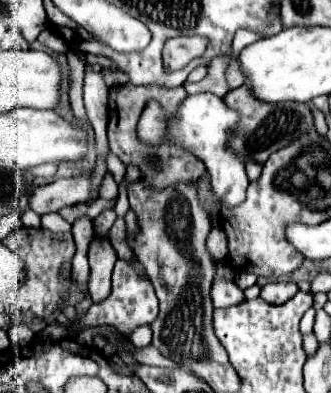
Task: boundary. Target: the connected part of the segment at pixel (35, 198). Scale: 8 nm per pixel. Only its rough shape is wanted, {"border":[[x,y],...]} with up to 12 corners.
{"border":[[91,171],[35,187],[29,209],[39,215],[83,203]]}

